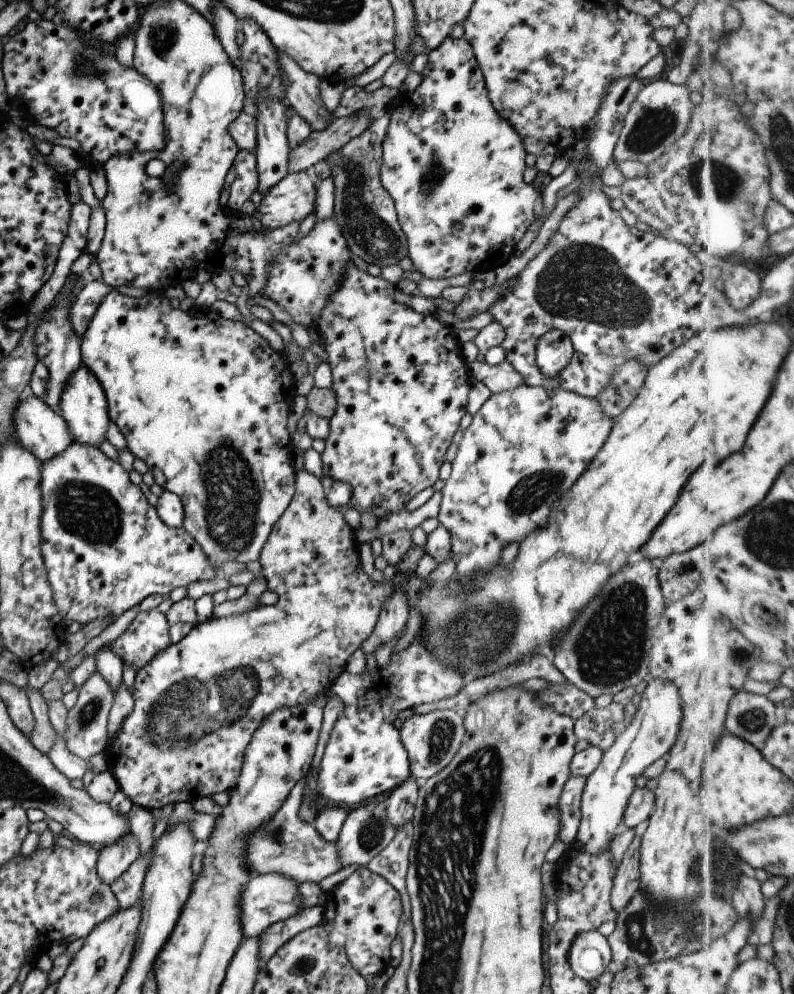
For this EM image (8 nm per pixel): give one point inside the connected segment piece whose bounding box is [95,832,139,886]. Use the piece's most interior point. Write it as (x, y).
(112, 860)

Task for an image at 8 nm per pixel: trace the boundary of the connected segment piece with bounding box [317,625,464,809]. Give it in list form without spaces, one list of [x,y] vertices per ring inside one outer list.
[[[421,625],[410,645],[391,653],[385,666],[377,665],[371,672],[363,670],[360,674],[344,670],[330,686],[330,692],[343,702],[343,710],[329,731],[318,766],[317,793],[328,800],[328,804],[346,809],[359,806],[379,794],[391,792],[409,778],[407,753],[393,726],[393,717],[387,711],[445,700],[463,688],[461,672],[445,668],[443,662],[433,658],[423,636]]]

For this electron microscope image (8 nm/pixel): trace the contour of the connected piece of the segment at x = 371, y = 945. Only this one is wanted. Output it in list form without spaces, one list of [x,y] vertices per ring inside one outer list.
[[[358,867],[327,892],[322,907],[322,921],[345,937],[345,952],[351,966],[363,978],[381,974],[389,967],[389,946],[398,933],[401,916],[399,893],[381,876]]]

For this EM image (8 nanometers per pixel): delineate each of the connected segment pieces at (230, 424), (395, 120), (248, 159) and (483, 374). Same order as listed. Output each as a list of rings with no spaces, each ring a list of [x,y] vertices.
[[[115,289],[97,305],[95,314],[87,323],[87,330],[80,338],[80,356],[83,366],[97,378],[107,402],[107,416],[117,426],[125,439],[125,446],[134,458],[145,462],[155,484],[179,497],[183,505],[183,530],[199,544],[209,566],[220,569],[225,562],[251,562],[259,558],[259,553],[272,526],[291,500],[295,490],[295,470],[293,468],[294,448],[287,433],[288,407],[295,396],[295,379],[289,372],[289,361],[281,351],[273,350],[267,341],[246,327],[240,321],[224,319],[217,315],[189,316],[179,307],[173,308],[163,294],[148,297],[127,297]]]
[[[447,36],[426,55],[427,63],[419,72],[419,86],[389,104],[389,110],[400,108],[406,115],[393,114],[387,124],[379,180],[393,200],[399,228],[408,241],[407,257],[413,271],[436,280],[465,271],[494,270],[515,255],[517,242],[541,214],[544,208],[541,193],[523,182],[526,154],[523,142],[491,106],[469,42],[463,37]]]
[[[238,149],[233,159],[235,179],[229,187],[226,208],[234,215],[239,213],[241,204],[257,191],[257,167],[254,153]]]
[[[504,360],[496,365],[489,365],[485,361],[473,361],[467,364],[467,375],[470,381],[479,381],[491,394],[513,390],[515,386],[525,385],[521,374]]]

